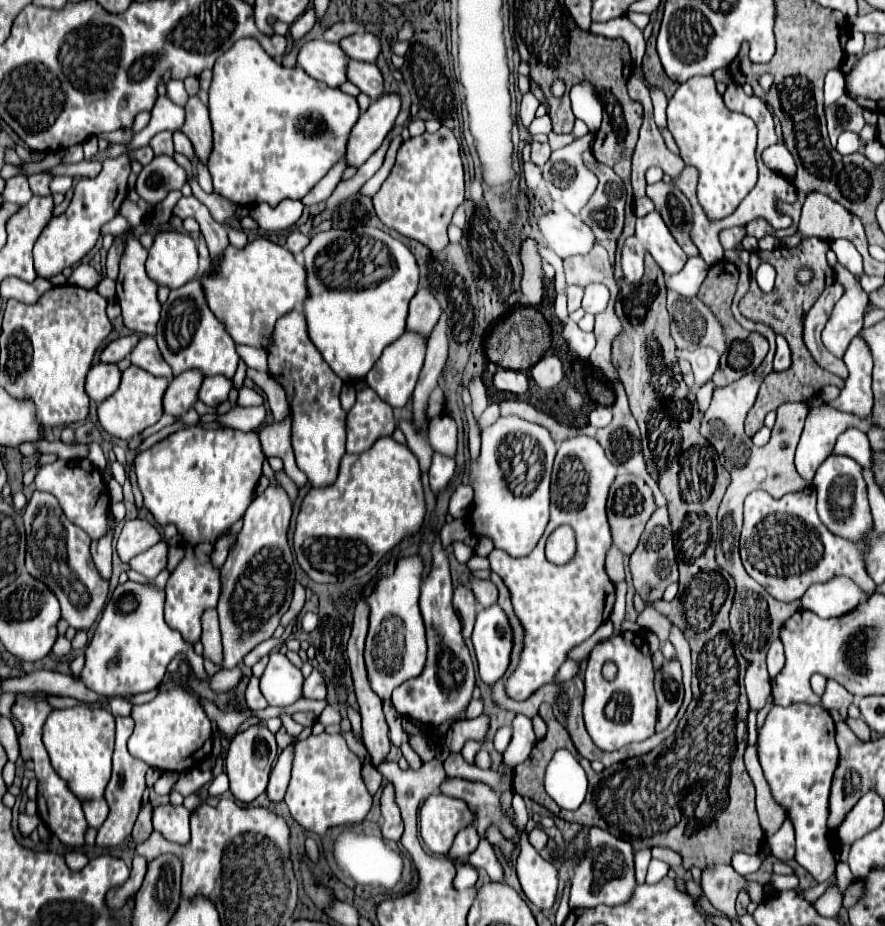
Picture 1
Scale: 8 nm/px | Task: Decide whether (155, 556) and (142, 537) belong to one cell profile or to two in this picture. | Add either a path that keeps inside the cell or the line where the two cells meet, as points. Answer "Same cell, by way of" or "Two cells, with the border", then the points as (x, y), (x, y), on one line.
Two cells, with the border (128, 563), (130, 562), (130, 559), (133, 559), (134, 557), (136, 557), (136, 555), (139, 555), (140, 553), (147, 551), (156, 543), (162, 541)

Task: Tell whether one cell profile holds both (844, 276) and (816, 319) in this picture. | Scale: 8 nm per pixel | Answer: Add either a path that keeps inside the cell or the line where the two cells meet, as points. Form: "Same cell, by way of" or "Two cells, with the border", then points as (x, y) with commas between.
Two cells, with the border (837, 281), (844, 286), (845, 291), (842, 298), (834, 305), (834, 310), (822, 331), (821, 340), (824, 347), (830, 353), (842, 358)

